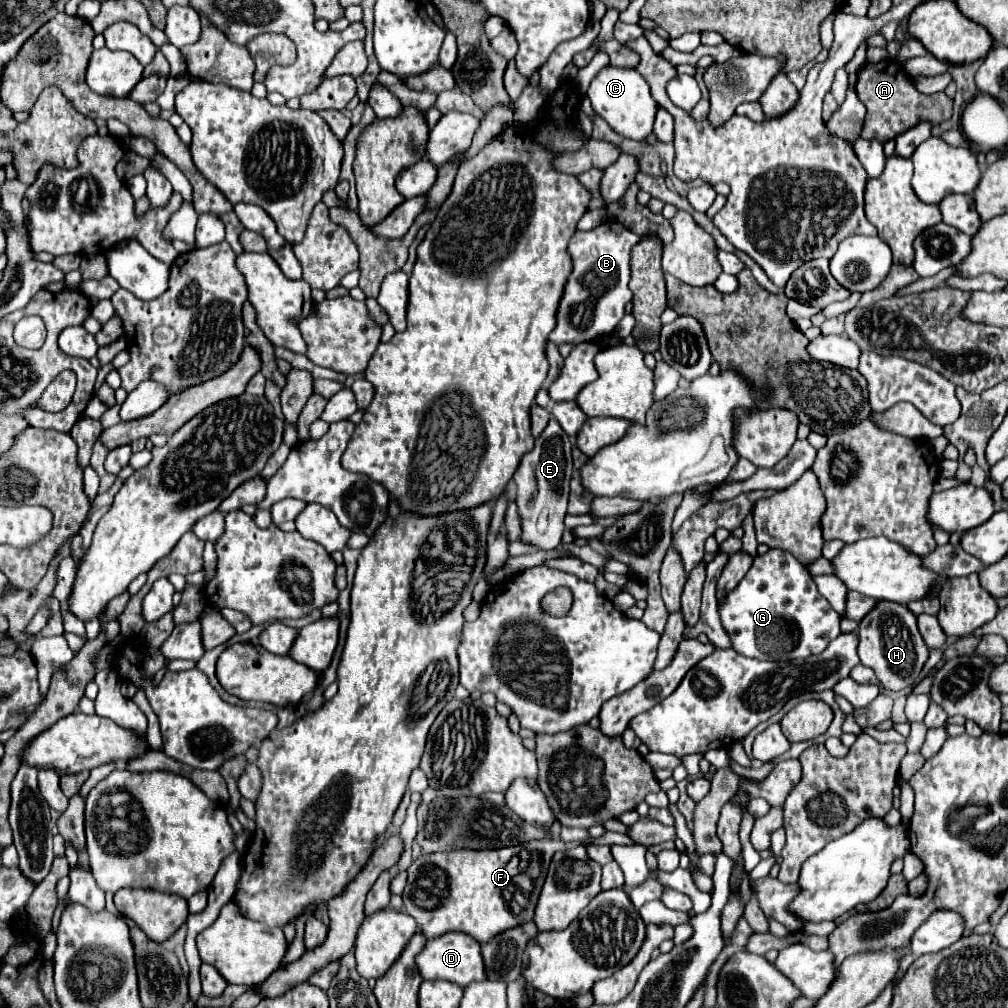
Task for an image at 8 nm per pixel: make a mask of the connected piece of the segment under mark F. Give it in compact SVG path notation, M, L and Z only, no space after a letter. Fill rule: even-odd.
M532 840L526 844L516 844L498 850L454 850L454 852L434 852L422 854L408 868L410 878L404 888L404 910L414 916L418 928L424 936L438 938L446 932L464 932L476 938L480 944L498 936L498 932L506 932L506 928L514 928L518 924L530 922L534 918L534 908L538 904L538 896L542 884L546 880L548 864L556 850L568 848L562 840Z

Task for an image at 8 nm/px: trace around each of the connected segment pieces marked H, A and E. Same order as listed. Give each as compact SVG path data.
M880 600L876 608L872 608L858 624L858 656L860 662L874 670L876 678L882 682L886 690L902 690L912 688L918 682L920 670L928 658L928 648L918 632L916 616L898 602Z
M886 58L878 64L866 62L858 72L856 82L856 94L866 106L866 118L862 126L862 138L866 140L878 140L886 142L896 138L898 134L906 132L908 128L916 126L922 120L930 120L932 124L940 124L942 120L948 120L952 116L952 100L944 94L922 94L914 88L912 80L908 80L908 74L904 72L904 66L898 60Z
M550 418L542 436L536 438L536 444L526 456L522 456L518 472L514 472L514 482L518 486L518 512L522 518L522 540L534 544L542 550L554 550L564 532L564 516L566 516L566 500L568 500L568 484L572 478L572 442L558 428L558 422Z

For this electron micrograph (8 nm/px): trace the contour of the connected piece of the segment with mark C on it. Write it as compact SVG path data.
M612 64L604 66L590 82L588 98L592 102L594 112L602 116L612 126L614 132L632 140L644 140L652 132L658 104L650 96L650 88L646 80L634 68L614 68Z

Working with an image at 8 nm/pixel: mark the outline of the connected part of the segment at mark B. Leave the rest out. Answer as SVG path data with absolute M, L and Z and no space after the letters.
M604 222L600 226L596 226L594 230L588 232L576 232L570 240L570 256L574 260L574 270L566 282L566 290L564 296L560 300L558 306L558 324L550 334L550 342L554 342L556 346L560 344L580 344L580 342L598 342L606 336L610 336L618 322L624 316L624 306L632 300L632 290L628 288L628 280L630 280L630 250L632 244L636 244L640 240L640 236L636 236L634 232L630 232L628 228L624 228L618 222Z

